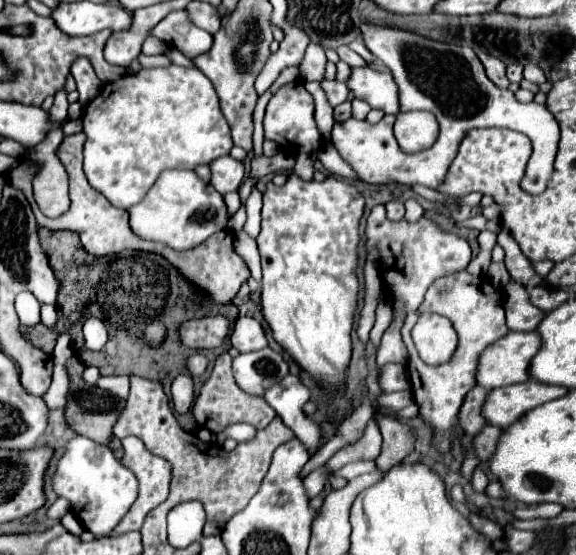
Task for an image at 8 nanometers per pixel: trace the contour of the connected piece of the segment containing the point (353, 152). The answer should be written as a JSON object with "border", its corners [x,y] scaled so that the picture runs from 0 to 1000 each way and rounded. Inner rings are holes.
{"border":[[[632,45],[628,59],[632,59],[632,77],[646,92],[646,99],[653,99],[684,135],[684,146],[691,153],[691,171],[694,171],[694,204],[733,196],[733,200],[753,204],[760,222],[764,222],[760,254],[753,258],[753,265],[729,272],[729,276],[701,276],[691,265],[691,254],[681,240],[688,211],[667,211],[653,225],[642,225],[642,222],[583,222],[576,232],[576,258],[580,258],[583,272],[590,276],[590,283],[618,308],[618,315],[628,326],[635,326],[635,330],[694,330],[694,333],[729,330],[729,333],[760,341],[771,330],[771,319],[774,319],[774,312],[778,312],[778,305],[792,283],[795,261],[799,261],[799,254],[813,232],[875,229],[875,222],[896,222],[896,236],[917,243],[924,254],[924,283],[917,290],[917,308],[910,315],[910,341],[917,348],[941,348],[948,341],[948,330],[962,308],[962,286],[965,286],[965,272],[969,272],[972,232],[969,232],[969,218],[958,211],[958,204],[951,204],[951,196],[944,189],[934,189],[927,182],[924,186],[903,186],[885,160],[861,157],[844,139],[833,106],[826,103],[826,95],[816,85],[774,81],[774,77],[747,74],[747,70],[736,70],[736,67],[726,67],[726,63],[715,63],[705,56],[691,56],[691,52],[677,52],[677,49],[653,49],[653,45]]]}

